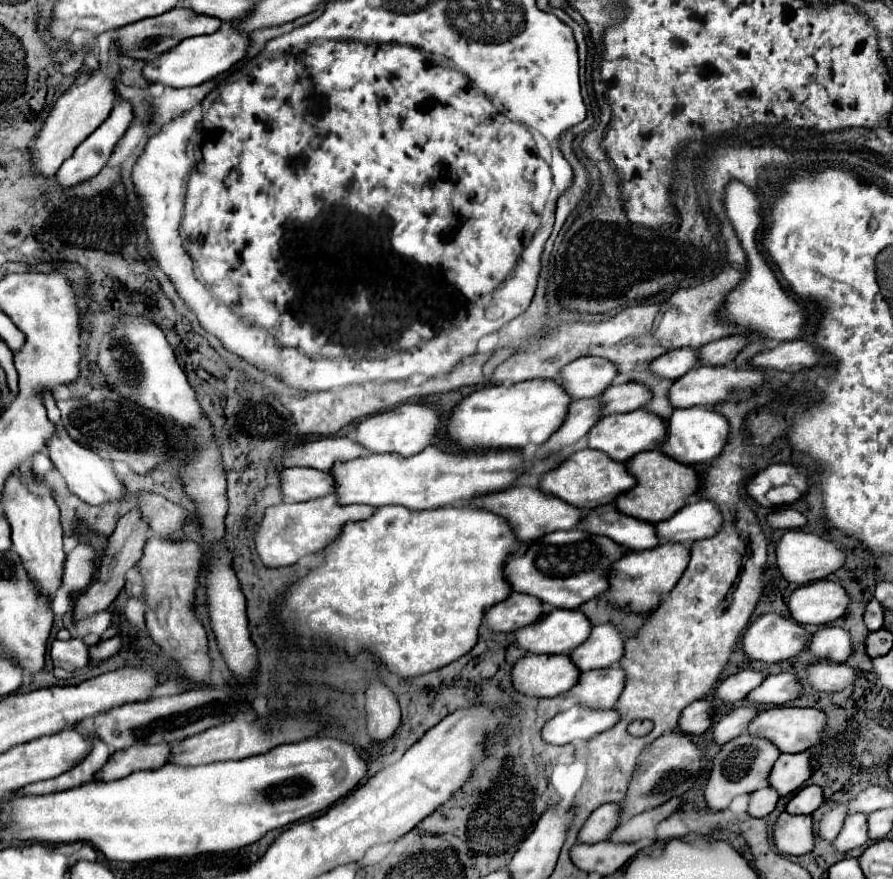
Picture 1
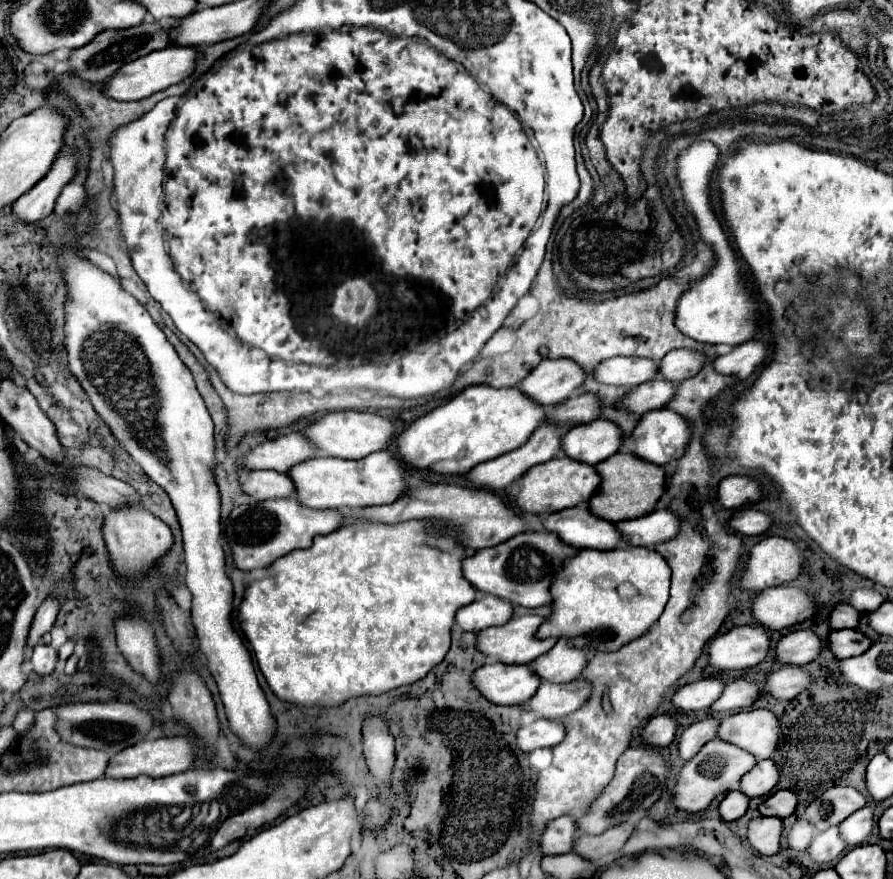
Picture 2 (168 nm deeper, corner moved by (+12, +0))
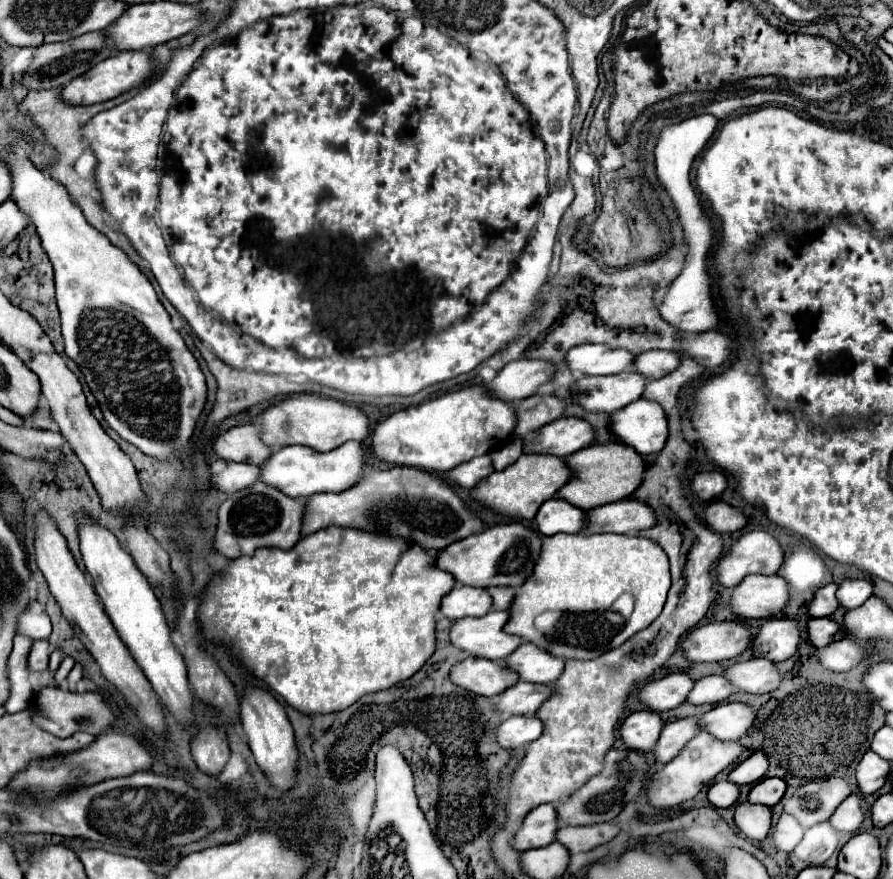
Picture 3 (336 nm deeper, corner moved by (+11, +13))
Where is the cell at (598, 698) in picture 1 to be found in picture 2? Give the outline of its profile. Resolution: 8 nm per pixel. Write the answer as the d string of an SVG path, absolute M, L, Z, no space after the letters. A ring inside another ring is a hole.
M575 678L565 684L543 682L535 696L523 706L527 710L539 712L543 718L565 718L579 710L591 694L591 684L585 678Z

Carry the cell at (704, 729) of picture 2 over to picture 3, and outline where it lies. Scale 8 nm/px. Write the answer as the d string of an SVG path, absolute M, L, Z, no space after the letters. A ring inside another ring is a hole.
M684 717L674 723L664 725L662 735L654 747L656 763L664 765L666 761L672 761L682 751L682 745L686 745L686 741L690 741L690 737L694 737L694 733L698 733L696 717Z

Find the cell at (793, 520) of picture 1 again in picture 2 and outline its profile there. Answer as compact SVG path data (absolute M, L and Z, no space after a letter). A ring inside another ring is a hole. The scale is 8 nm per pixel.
M755 508L739 510L729 520L731 530L735 530L737 534L743 534L743 536L759 536L759 534L765 534L771 524L773 524L771 514L761 512L761 510L755 510Z

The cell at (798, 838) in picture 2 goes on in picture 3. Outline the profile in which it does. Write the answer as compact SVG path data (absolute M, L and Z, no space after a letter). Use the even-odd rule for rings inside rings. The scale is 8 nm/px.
M782 813L776 827L774 827L774 847L778 851L784 851L784 853L790 853L798 841L802 839L802 825L798 825L798 821L794 821L794 817L790 817L788 813Z

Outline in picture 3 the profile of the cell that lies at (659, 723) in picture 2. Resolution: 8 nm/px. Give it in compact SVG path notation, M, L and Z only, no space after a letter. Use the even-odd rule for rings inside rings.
M638 711L632 713L630 717L624 719L624 723L620 725L620 739L624 741L624 745L632 751L652 751L660 731L662 731L662 719L658 717L658 713L654 711Z

